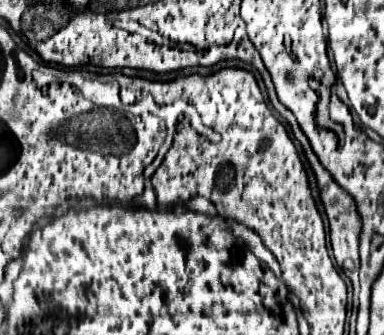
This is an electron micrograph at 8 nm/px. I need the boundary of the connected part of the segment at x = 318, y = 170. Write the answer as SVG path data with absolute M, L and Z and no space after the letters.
M291 115L289 125L291 125L295 137L299 139L299 143L301 143L301 147L303 147L303 151L305 151L305 155L307 155L307 159L309 159L313 171L315 171L315 175L317 175L317 183L319 183L319 189L321 189L321 201L323 201L323 205L325 205L325 213L327 213L327 219L329 219L333 255L335 255L335 259L337 259L337 265L339 265L339 267L343 269L343 273L351 279L353 291L355 291L355 295L357 295L357 291L359 291L359 235L361 235L361 215L359 215L357 203L355 203L355 199L331 177L331 173L325 171L325 167L321 165L319 157L317 157L315 151L311 149L309 139L307 139L305 133L301 131L301 127L299 127L297 119L295 119L295 115Z

